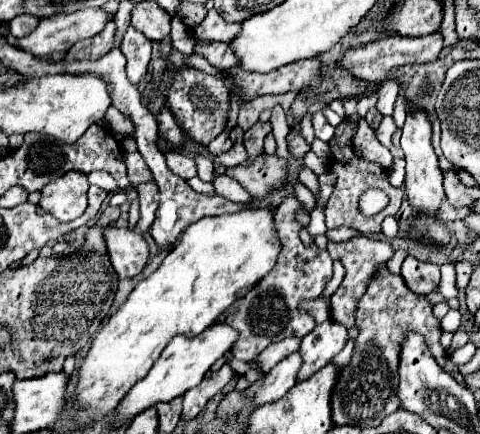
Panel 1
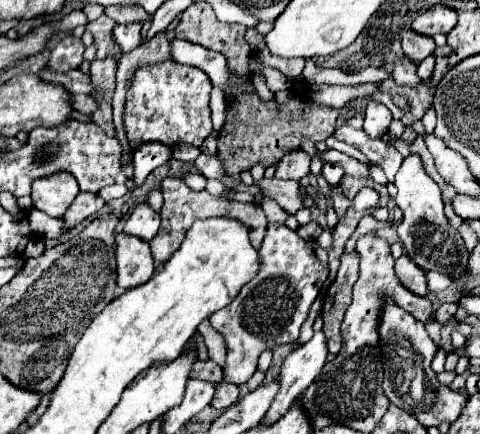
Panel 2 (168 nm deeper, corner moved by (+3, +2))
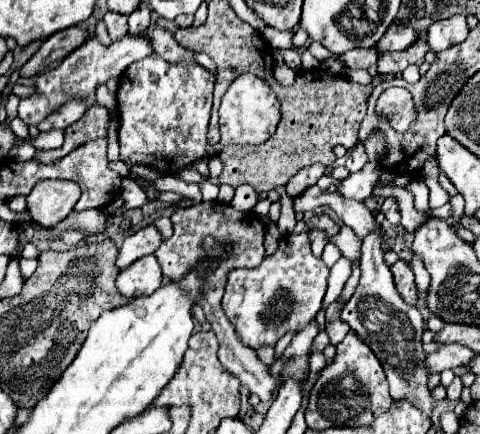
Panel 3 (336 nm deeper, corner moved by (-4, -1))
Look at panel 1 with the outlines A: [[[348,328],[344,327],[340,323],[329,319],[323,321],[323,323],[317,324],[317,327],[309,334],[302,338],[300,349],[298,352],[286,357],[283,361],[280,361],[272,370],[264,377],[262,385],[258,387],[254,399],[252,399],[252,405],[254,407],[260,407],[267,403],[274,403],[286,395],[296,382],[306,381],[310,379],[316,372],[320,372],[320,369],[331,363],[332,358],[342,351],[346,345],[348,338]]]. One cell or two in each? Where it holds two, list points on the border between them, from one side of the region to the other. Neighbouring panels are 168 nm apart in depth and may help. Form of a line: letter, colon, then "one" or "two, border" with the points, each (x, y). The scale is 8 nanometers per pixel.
A: two, border (299, 351), (301, 361), (295, 375), (297, 381)

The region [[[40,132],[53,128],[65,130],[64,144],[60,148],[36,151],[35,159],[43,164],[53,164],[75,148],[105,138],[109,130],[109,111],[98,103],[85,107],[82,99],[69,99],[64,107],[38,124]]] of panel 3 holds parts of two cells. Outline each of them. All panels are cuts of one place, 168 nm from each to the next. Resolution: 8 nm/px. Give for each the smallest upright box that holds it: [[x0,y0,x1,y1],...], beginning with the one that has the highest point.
[[38,99,85,132],[35,103,109,164]]

